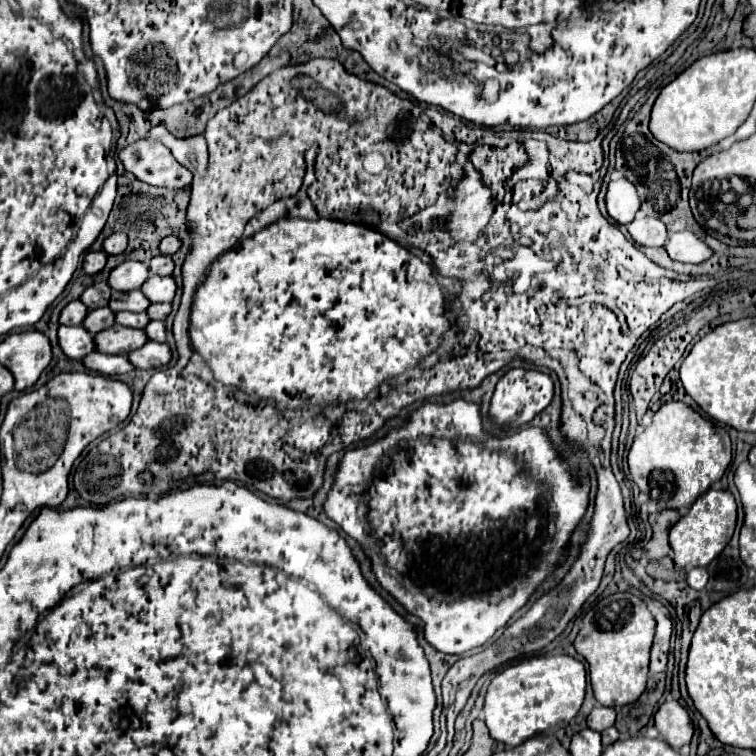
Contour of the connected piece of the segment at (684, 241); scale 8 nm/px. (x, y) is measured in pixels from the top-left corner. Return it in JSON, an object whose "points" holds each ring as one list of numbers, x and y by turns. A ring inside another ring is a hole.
{"points":[[691,230,671,234,665,250,673,260,687,264,701,264,713,256,713,250,703,240,699,240]]}

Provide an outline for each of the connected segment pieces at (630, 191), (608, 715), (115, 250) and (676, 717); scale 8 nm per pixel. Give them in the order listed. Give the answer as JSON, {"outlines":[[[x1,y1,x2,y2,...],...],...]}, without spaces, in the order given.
{"outlines":[[[627,178,609,184,607,212,615,222,627,226,635,218,639,208,641,208,641,200,637,196,637,188]],[[595,706,587,718,587,724,591,730,603,732,607,728,611,728,615,724,615,708,607,708,607,706]],[[111,234,105,242,103,242,103,250,107,254,123,254,127,250,127,236,125,234]],[[663,702,655,714,655,726,661,734,661,738,675,750,681,750,681,746,689,744,693,738,693,720,689,718,687,710,675,702]]]}

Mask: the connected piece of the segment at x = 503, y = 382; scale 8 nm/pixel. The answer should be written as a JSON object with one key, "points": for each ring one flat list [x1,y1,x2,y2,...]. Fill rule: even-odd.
{"points":[[525,368,507,370,495,388,489,414,497,424,505,424,505,428,517,428,521,424,531,422,541,410,545,410,553,400,553,392,555,392,553,380,545,372,525,370],[509,422,515,422,515,424,509,424]]}

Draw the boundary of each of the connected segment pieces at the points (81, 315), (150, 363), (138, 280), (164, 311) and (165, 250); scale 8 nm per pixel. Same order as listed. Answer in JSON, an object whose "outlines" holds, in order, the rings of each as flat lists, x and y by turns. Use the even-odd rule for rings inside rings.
{"outlines":[[[73,300,63,308,59,322,63,326,79,326,79,324,83,324,87,314,89,314,89,308,85,308,85,304,81,304,81,300]],[[147,342,143,348,137,348,129,354,129,360,137,364,137,368,151,370,159,366,167,366,171,362,171,348,159,342]],[[125,260,117,268,111,270,111,274,109,274,109,286,113,290,129,292,129,290,141,288,141,284,145,284,147,278,149,278,147,264,135,262,135,260]],[[151,304,147,314,151,320,165,320,171,314,171,304]],[[167,236,167,238,163,238,163,240,161,240,161,246,159,246,161,254,167,254,167,256,175,254,179,248,181,248,181,240,179,240,177,236]]]}

